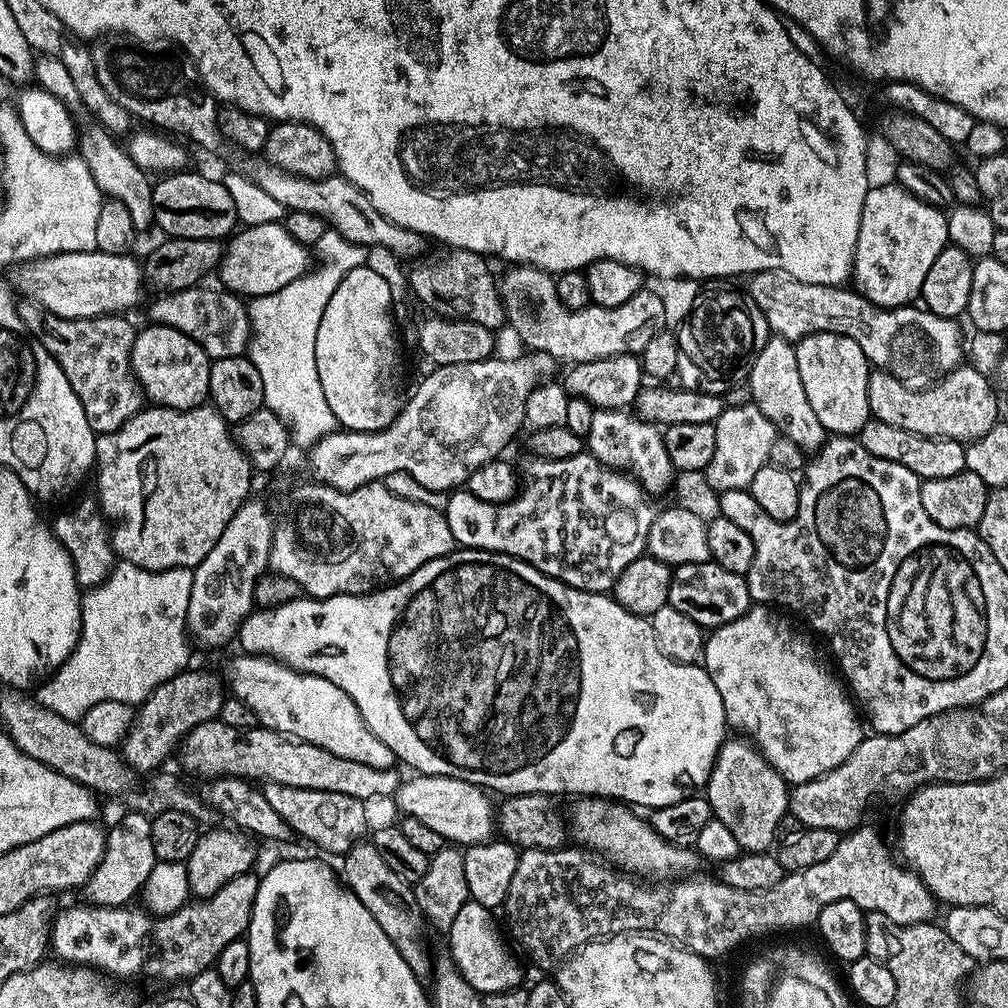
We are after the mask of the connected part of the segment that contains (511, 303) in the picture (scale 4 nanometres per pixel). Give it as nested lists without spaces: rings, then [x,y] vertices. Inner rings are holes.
[[[527,266],[509,268],[512,269],[505,274],[504,280],[502,276],[498,284],[507,323],[512,323],[513,330],[528,347],[525,349],[545,352],[553,361],[565,360],[565,365],[571,366],[627,352],[639,354],[644,351],[646,342],[665,327],[664,300],[656,292],[642,290],[634,294],[630,302],[622,302],[622,306],[589,306],[572,312],[562,306],[562,298],[558,298],[553,273]]]

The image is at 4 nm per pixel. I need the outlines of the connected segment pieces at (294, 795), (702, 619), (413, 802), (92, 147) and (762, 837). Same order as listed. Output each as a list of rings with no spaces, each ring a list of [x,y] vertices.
[[[269,783],[263,785],[262,791],[266,802],[270,802],[270,810],[275,810],[292,827],[297,837],[305,836],[310,843],[317,844],[324,852],[349,852],[353,846],[365,839],[369,831],[365,801],[350,798],[350,794],[315,792],[298,786]]]
[[[707,560],[697,564],[678,564],[672,568],[668,604],[674,606],[674,610],[686,614],[686,618],[694,618],[694,622],[698,622],[701,628],[711,630],[734,622],[734,618],[742,618],[742,614],[753,607],[754,601],[750,598],[748,582],[744,576]]]
[[[416,774],[411,778],[413,780],[405,779],[401,783],[394,797],[394,803],[401,808],[399,811],[403,815],[418,818],[418,822],[442,834],[445,842],[456,846],[487,844],[493,839],[498,828],[498,812],[494,804],[492,808],[493,797],[485,789],[462,778],[449,776]]]
[[[93,126],[93,128],[88,128],[79,133],[78,136],[78,155],[83,158],[86,162],[86,166],[90,166],[90,174],[94,174],[94,182],[98,182],[98,186],[100,187],[100,191],[104,193],[105,197],[111,198],[113,200],[117,200],[118,202],[122,202],[124,206],[126,206],[126,210],[130,210],[130,218],[134,218],[134,226],[138,230],[144,230],[144,228],[152,228],[154,221],[153,216],[155,214],[155,206],[154,202],[152,201],[152,190],[153,190],[153,181],[150,179],[149,173],[145,172],[143,168],[140,168],[132,158],[130,158],[127,149],[120,143],[120,145],[115,141],[117,140],[111,133],[107,132],[105,128],[99,126]]]
[[[744,738],[735,739],[725,739],[717,748],[706,795],[713,817],[720,820],[722,826],[727,826],[730,834],[734,834],[741,850],[745,853],[767,852],[772,848],[772,843],[777,843],[776,831],[784,816],[786,820],[789,815],[790,785],[780,777],[778,770],[774,770],[774,766],[770,766],[770,762],[766,762],[755,744]]]

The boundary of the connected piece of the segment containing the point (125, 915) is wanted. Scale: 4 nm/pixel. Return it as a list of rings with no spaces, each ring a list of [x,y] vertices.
[[[255,871],[238,874],[222,886],[212,896],[196,898],[188,902],[177,912],[169,916],[154,916],[143,907],[125,906],[111,908],[87,902],[79,902],[73,908],[61,907],[52,919],[50,935],[50,952],[57,961],[73,966],[94,968],[97,972],[115,978],[120,982],[132,982],[135,976],[145,976],[148,980],[161,980],[164,984],[172,984],[175,980],[187,982],[202,970],[215,965],[218,954],[230,942],[241,939],[248,931],[248,923],[254,910],[254,898],[258,898],[260,876]]]

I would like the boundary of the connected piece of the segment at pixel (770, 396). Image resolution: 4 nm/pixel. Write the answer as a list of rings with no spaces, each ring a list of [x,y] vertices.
[[[769,335],[766,346],[758,350],[758,358],[754,358],[746,381],[753,394],[752,403],[762,410],[762,414],[766,414],[766,418],[770,418],[779,435],[790,438],[790,442],[797,443],[806,454],[820,451],[826,433],[822,422],[818,422],[818,414],[814,414],[810,402],[806,402],[806,390],[802,386],[802,374],[798,374],[798,354],[793,341]]]

